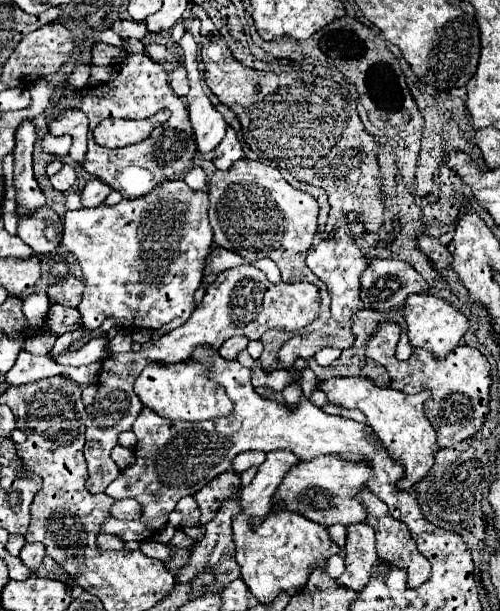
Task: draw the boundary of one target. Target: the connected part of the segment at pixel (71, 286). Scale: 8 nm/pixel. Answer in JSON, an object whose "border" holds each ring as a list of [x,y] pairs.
{"border":[[[65,278],[63,282],[51,284],[47,290],[51,304],[67,304],[67,306],[77,306],[81,294],[83,294],[81,278]]]}

